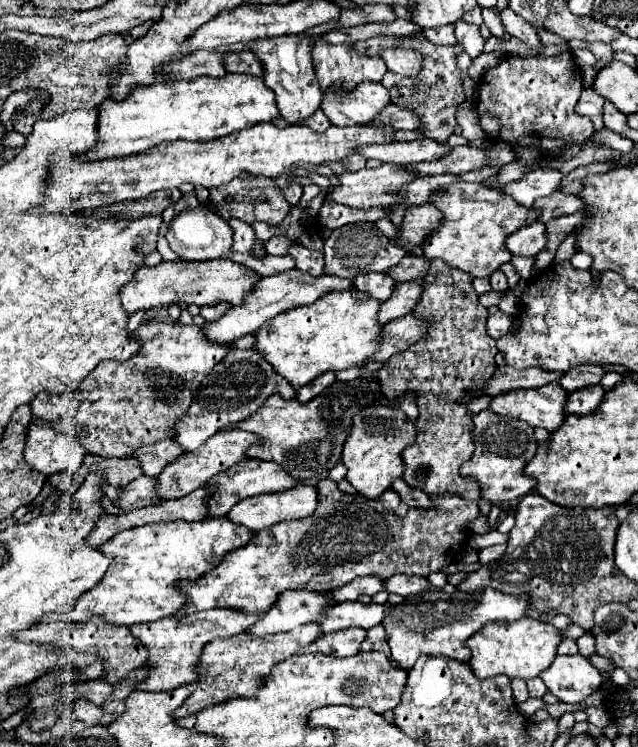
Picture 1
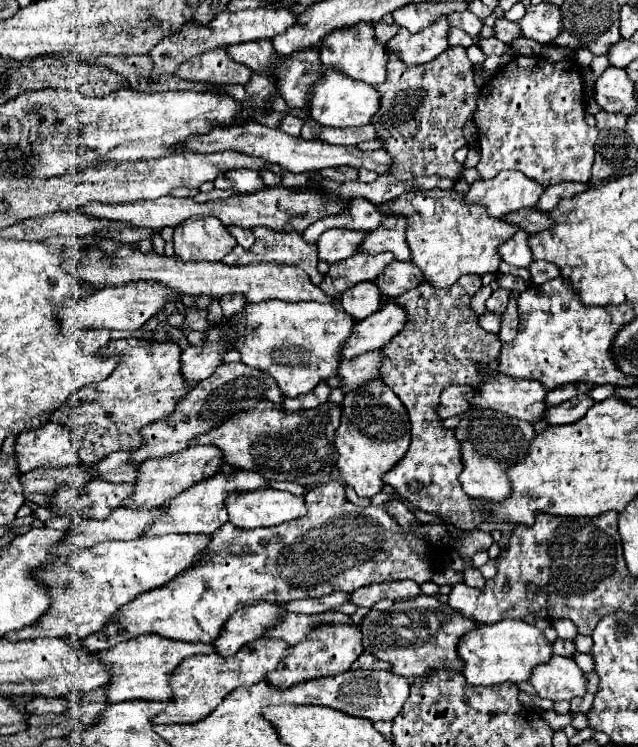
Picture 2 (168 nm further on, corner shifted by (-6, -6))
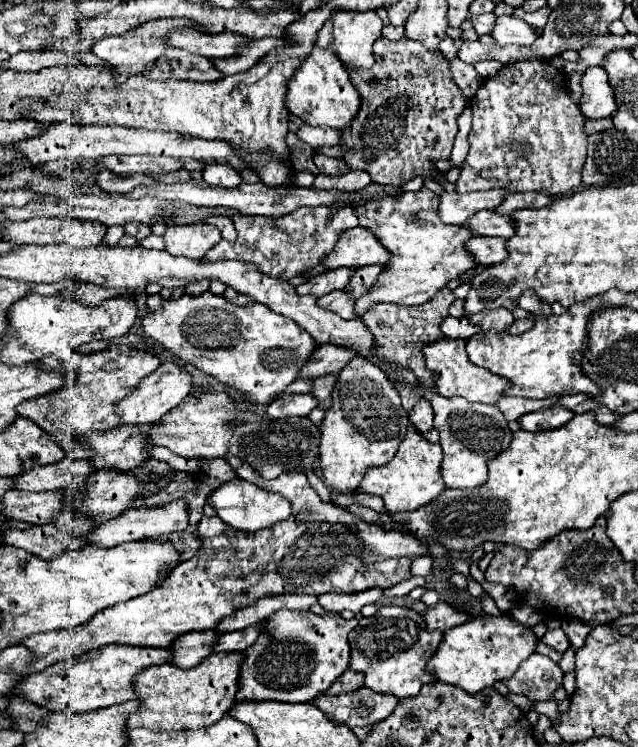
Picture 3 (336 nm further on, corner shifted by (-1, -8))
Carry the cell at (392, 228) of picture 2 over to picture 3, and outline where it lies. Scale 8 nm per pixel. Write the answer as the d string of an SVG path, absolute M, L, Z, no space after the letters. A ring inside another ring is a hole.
M351 228L339 236L335 248L323 256L321 264L325 270L335 268L359 268L369 264L387 264L389 252L379 244L379 240L367 228Z

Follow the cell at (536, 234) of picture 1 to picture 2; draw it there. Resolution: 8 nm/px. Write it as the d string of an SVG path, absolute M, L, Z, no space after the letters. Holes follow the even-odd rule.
M518 230L508 242L504 242L504 244L498 248L502 260L508 262L508 264L512 264L512 266L518 266L518 268L530 266L530 262L532 262L534 258L532 258L532 248L528 246L528 238L530 238L528 232Z

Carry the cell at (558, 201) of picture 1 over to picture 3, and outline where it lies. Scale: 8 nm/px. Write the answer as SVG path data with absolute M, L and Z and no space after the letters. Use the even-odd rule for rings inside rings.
M491 210L477 212L463 226L467 226L473 232L473 236L491 236L491 238L505 238L505 240L511 238L513 228L515 228L513 220L509 216L501 216Z

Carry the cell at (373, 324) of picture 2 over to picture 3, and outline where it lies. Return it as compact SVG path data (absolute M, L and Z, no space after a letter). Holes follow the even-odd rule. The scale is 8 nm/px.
M321 344L311 354L311 360L307 362L307 366L303 366L299 370L299 378L313 380L313 378L327 376L327 374L339 374L339 370L353 356L357 356L357 354L351 352L351 350L347 352L347 348L341 348L341 346L335 346L335 344Z

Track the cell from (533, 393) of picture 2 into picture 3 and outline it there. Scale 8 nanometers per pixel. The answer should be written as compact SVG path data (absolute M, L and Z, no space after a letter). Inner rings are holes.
M451 338L435 340L423 348L423 358L425 358L427 370L437 374L435 388L445 398L461 396L461 398L467 398L469 402L495 404L509 384L505 378L499 378L499 376L487 372L485 368L473 366L467 358L467 352L465 352L465 340L451 340Z

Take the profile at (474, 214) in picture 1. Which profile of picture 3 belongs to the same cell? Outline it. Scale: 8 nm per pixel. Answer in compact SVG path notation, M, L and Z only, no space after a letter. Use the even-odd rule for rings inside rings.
M429 188L419 192L403 192L383 200L367 200L367 204L355 208L359 226L371 230L375 238L391 252L391 260L383 266L379 280L371 286L365 298L355 300L355 314L367 312L377 302L389 302L397 306L419 306L435 296L445 282L459 278L463 272L475 268L475 260L467 256L465 242L471 232L463 226L447 226L437 216L439 196Z

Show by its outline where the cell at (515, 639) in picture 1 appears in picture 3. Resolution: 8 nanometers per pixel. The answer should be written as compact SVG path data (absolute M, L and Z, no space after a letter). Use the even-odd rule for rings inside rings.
M477 616L443 632L443 640L435 656L427 662L427 672L435 672L437 682L453 684L467 694L493 686L497 680L511 678L519 664L535 652L537 636L507 616Z

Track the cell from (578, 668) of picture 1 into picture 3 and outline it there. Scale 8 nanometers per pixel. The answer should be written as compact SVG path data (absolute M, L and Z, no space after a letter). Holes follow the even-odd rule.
M533 652L529 660L525 660L511 680L503 680L503 684L513 694L527 696L531 700L549 700L551 694L561 686L563 670L547 656Z

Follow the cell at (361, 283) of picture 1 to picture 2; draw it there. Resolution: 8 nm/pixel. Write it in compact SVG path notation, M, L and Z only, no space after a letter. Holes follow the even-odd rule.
M358 282L350 290L346 290L340 298L342 298L344 310L356 322L360 322L362 318L374 314L382 306L382 302L380 302L382 294L380 294L380 288L376 286L376 282Z

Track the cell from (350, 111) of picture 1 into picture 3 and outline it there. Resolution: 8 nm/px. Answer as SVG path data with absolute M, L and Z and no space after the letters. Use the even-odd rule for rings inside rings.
M317 46L307 54L297 72L293 72L291 82L287 82L285 104L289 114L299 116L311 126L331 126L335 130L343 130L359 112L359 102L361 98L355 92L347 70L339 64L339 56Z

